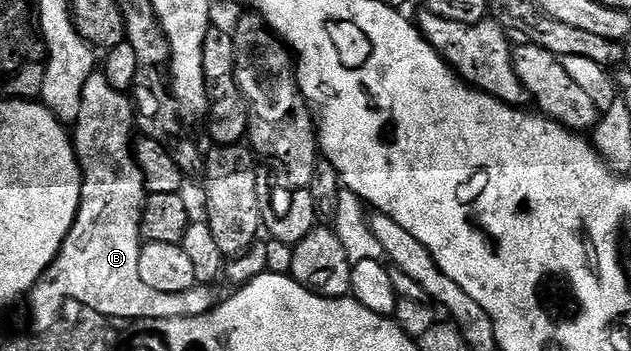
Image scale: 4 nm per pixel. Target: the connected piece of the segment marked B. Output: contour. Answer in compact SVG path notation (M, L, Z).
M105 74L88 78L80 118L72 128L74 151L84 173L82 201L60 254L28 293L30 312L41 326L57 322L68 300L92 306L103 318L115 316L125 322L199 316L214 308L213 287L195 286L180 294L164 294L152 290L140 278L140 250L144 243L142 208L146 204L148 181L134 159L134 116L136 108L131 97L114 89Z

